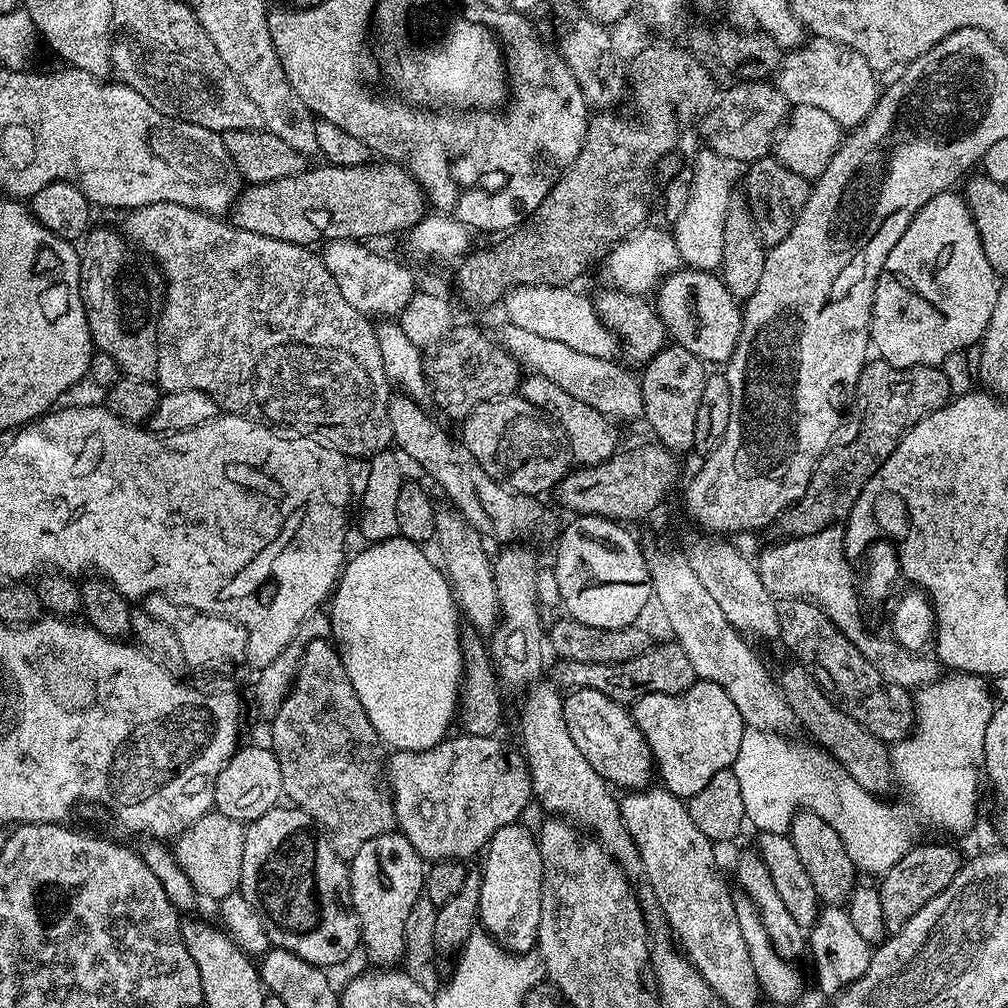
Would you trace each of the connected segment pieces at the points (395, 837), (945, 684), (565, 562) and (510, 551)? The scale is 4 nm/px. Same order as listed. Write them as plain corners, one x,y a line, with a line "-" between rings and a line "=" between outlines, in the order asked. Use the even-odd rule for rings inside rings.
397,830
387,832
378,838
370,838
370,842
366,842
366,846
362,846
362,850
358,850
358,854
354,854
350,861
350,875
348,884
352,888
352,908
356,911
356,917
360,923
360,939
362,941
362,952
365,952
370,959
373,960
373,965
376,966
396,966
404,960
404,935
406,934
406,918
410,914
410,909
414,907
414,902
418,902
418,898
424,890
424,873
426,871
426,861
418,854
418,850
414,850
414,846
405,837
404,833
=
944,674
939,680
926,685
915,693
914,703
916,705
916,722
911,732
905,740
897,740
891,745
890,755
892,757
892,774
904,788
912,791
912,804
916,807
916,812
920,816
928,816
928,820
936,828
945,828
948,832
964,832
976,820
976,787
982,780
982,765
984,762
984,747
986,746
986,726
990,726
992,709
994,707
994,696
983,679
971,674
=
576,516
572,518
568,526
563,528
562,533
559,535
558,541
560,545
556,548
556,564
554,563
554,571
558,578
558,590
562,590
562,608
571,619
582,622
586,626
598,626
599,628
631,628
637,623
636,620
644,612
644,607
647,606
648,600
653,599
654,593
652,591
652,582
648,578
648,564
644,561
644,554
641,545
636,545
636,540
627,532
623,523
615,520
607,520
601,516
=
504,546
500,557
495,557
492,569
494,570
494,582
498,590
498,602
500,603
500,618
496,622
496,629
490,634
491,664
499,679
499,683
505,689
520,688
527,690
541,679
540,671
544,668
544,648
546,652
546,628
540,625
540,612
542,605
536,596
536,574
538,563
536,556
528,546

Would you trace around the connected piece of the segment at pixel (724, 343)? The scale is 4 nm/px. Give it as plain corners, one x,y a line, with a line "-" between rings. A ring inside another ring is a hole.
687,266
677,268
660,281
654,293
654,307
667,335
675,343
709,365
727,365
738,346
744,318
741,305
730,294
730,290
726,290
724,281
715,271
702,272

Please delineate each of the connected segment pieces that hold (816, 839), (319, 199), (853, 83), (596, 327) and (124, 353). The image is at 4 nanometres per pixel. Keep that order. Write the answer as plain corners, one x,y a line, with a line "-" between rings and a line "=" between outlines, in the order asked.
801,810
792,819
790,835
794,842
794,850
798,850
798,858
802,858
802,866
806,866
806,874
810,874
810,880
814,882
814,890
820,900
828,906
847,905
848,899
858,887
858,869
856,863
850,858
838,830
830,826
817,814
=
369,162
353,168
325,163
324,168
312,168
290,178
245,187
230,209
231,223
242,230
278,238
282,242
314,246
320,241
358,240
371,241
371,236
388,236
391,232
407,233
426,215
426,197
420,183
403,166
395,162
=
809,39
799,48
791,49
781,59
780,67
774,76
775,87
779,88
789,105
805,104
818,106
818,110
830,114
841,129
851,130
863,122
874,110
881,89
876,88
877,73
852,48
845,44
835,44
832,40
=
522,284
505,295
502,308
508,311
507,319
514,326
522,326
522,330
530,330
541,338
551,338
553,342
563,342
581,354
591,354
593,358
613,359
618,352
615,332
600,321
595,303
575,290
572,286
=
93,227
84,237
79,249
80,291
84,297
84,311
88,313
88,329
93,345
99,351
110,354
110,358
118,362
123,375
152,380
158,366
156,325
158,314
164,308
166,285
159,267
142,258
141,253
117,229
116,232
112,228

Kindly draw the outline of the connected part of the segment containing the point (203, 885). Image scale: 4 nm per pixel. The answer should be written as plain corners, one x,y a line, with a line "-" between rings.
218,811
207,812
174,840
174,851
182,874
190,878
197,897
204,896
212,902
226,898
226,894
237,891
242,878
242,850
244,849
245,825

